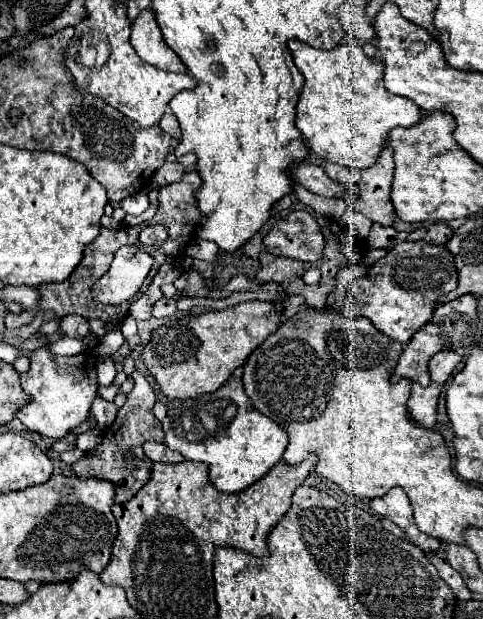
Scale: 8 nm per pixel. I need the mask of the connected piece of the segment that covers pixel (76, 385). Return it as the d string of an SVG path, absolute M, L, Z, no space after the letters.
M59 330L47 336L47 342L29 354L31 366L21 374L21 388L31 396L31 402L19 408L17 418L23 422L27 430L39 432L49 438L63 438L75 426L87 420L91 412L91 404L95 400L95 354L81 352L75 356L57 356L51 352L51 344L61 340L65 334Z

